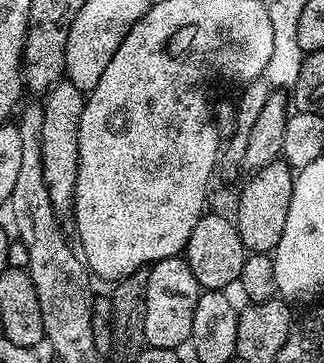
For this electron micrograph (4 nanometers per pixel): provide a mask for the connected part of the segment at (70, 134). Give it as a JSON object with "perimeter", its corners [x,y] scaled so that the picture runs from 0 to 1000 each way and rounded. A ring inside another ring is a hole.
{"perimeter":[[[201,215],[130,275],[130,479],[142,490],[142,523],[154,523],[154,556],[179,590],[222,581],[228,512],[241,501],[241,347],[253,336],[262,273],[262,256],[244,253],[219,220]]]}

